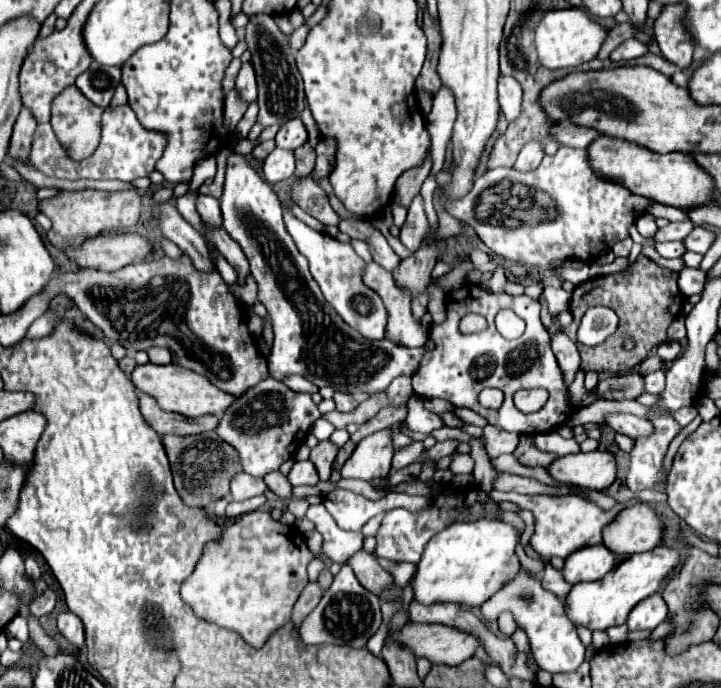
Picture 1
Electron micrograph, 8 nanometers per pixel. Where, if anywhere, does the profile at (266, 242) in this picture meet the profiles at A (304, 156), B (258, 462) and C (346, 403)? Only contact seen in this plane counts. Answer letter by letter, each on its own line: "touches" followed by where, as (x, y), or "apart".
A: apart
B: touches (276, 378)
C: touches (347, 392)

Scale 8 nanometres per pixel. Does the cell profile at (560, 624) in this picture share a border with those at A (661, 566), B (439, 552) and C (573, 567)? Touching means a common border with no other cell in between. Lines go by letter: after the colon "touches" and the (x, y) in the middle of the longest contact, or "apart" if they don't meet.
A: touches (567, 616)
B: touches (499, 590)
C: apart

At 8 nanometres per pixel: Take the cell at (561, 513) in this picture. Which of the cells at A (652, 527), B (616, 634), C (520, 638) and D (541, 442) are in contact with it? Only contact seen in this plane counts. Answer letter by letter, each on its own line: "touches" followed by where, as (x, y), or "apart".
A: touches (610, 524)
B: apart
C: apart
D: apart

